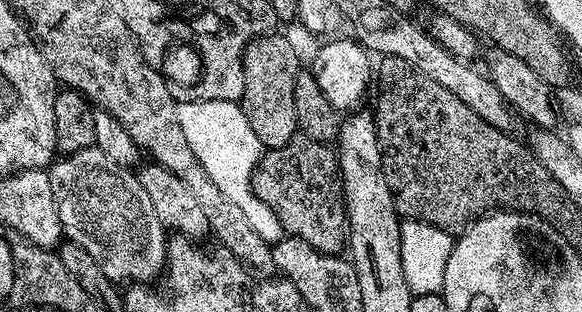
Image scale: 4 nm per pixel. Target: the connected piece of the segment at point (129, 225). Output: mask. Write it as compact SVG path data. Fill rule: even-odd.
M89 147L53 160L47 170L52 198L58 211L60 228L69 242L90 255L109 282L144 283L148 273L163 274L166 269L166 230L148 207L139 188L116 169L108 166L109 158L99 148Z

